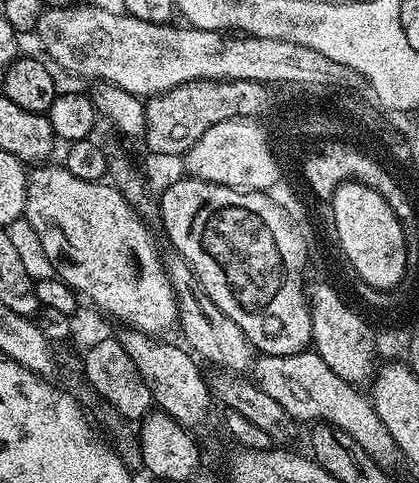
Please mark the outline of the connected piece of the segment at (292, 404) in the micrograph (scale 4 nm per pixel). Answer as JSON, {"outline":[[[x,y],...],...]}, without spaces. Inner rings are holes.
{"outline":[[[301,352],[286,356],[266,354],[257,357],[254,381],[262,388],[262,392],[266,392],[266,396],[274,396],[274,400],[278,400],[278,404],[282,404],[282,408],[286,408],[286,412],[290,412],[290,416],[301,423],[308,424],[313,420],[330,422],[354,436],[354,440],[362,444],[366,453],[377,460],[385,460],[384,458],[397,453],[396,441],[372,407],[371,397],[367,393],[359,394],[356,391],[359,389],[353,383],[342,380],[338,372],[334,372],[334,368],[330,368],[330,364],[322,360],[320,354]]]}

